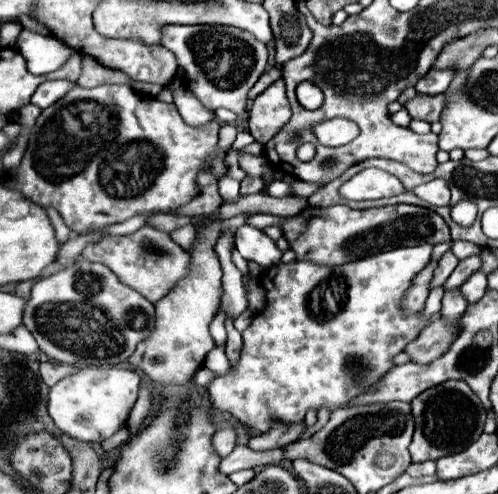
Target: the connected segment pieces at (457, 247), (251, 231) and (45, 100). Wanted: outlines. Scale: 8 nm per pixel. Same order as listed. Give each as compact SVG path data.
M452 242L452 252L462 260L462 258L466 258L466 256L470 256L470 254L480 254L482 252L482 248L478 248L476 244L472 244L472 242Z
M248 224L238 228L236 248L246 260L258 262L264 268L278 264L282 258L282 250L276 246L276 242L268 238L262 230Z
M48 80L44 84L38 86L38 106L46 108L50 104L54 104L56 100L60 100L64 96L64 92L68 92L68 88L72 88L72 82L68 80Z

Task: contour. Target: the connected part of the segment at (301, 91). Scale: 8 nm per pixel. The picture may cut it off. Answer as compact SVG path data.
M302 82L296 90L298 94L298 102L307 110L316 110L318 106L324 104L324 94L320 92L320 88L312 82Z

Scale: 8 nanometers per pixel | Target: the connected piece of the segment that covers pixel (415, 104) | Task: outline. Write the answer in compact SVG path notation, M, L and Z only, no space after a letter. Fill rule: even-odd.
M416 94L412 100L408 100L404 104L404 108L408 110L408 114L412 118L418 120L426 120L426 122L438 122L442 110L444 110L444 94L436 94L436 96L424 96L424 94Z

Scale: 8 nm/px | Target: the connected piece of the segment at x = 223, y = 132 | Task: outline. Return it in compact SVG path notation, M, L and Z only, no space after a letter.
M224 124L224 126L220 128L220 144L218 144L218 148L226 152L228 146L232 146L234 138L236 138L236 128L234 128L232 124Z

